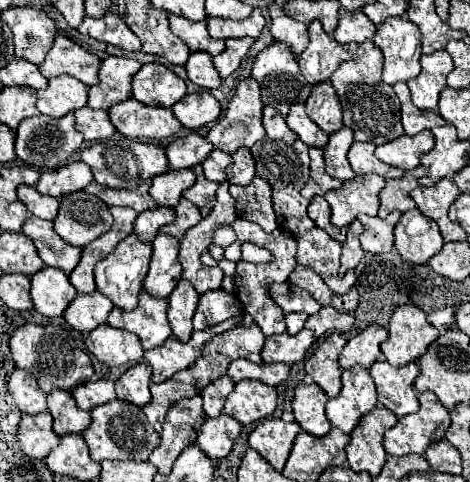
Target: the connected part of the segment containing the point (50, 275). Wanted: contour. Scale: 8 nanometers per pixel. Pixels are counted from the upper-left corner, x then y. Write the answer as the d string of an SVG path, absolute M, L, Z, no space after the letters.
M45 266L31 276L31 298L37 312L55 318L65 312L69 302L75 298L75 288L69 284L65 272Z

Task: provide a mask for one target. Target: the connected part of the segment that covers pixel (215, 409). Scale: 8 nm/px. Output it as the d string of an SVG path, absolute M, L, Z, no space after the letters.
M225 374L225 376L221 376L219 380L211 382L211 384L201 392L201 396L203 396L203 408L205 408L205 414L207 414L209 418L217 418L217 416L221 414L223 404L225 404L225 400L227 400L227 396L231 394L233 386L235 386L235 382Z

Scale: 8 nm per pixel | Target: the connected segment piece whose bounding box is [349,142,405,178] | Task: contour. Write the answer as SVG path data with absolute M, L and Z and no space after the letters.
M353 142L349 148L349 162L355 174L379 174L383 178L401 178L405 172L401 168L391 168L375 158L375 144L371 142Z

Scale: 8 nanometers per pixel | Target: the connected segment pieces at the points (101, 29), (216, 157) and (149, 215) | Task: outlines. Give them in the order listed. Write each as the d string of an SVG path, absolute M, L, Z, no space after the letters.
M111 6L111 10L99 20L85 16L83 22L77 26L77 30L81 34L87 34L87 36L101 40L101 42L109 42L109 44L113 44L121 50L127 50L127 52L141 50L139 38L131 32L131 28L125 24L125 20L121 20L115 6Z
M213 150L207 160L203 162L203 172L205 172L205 178L207 180L215 180L215 182L225 182L227 176L225 176L225 168L233 164L233 158L221 150Z
M157 206L153 210L145 210L135 220L135 234L141 242L153 242L159 228L171 224L175 220L175 210L167 206Z

